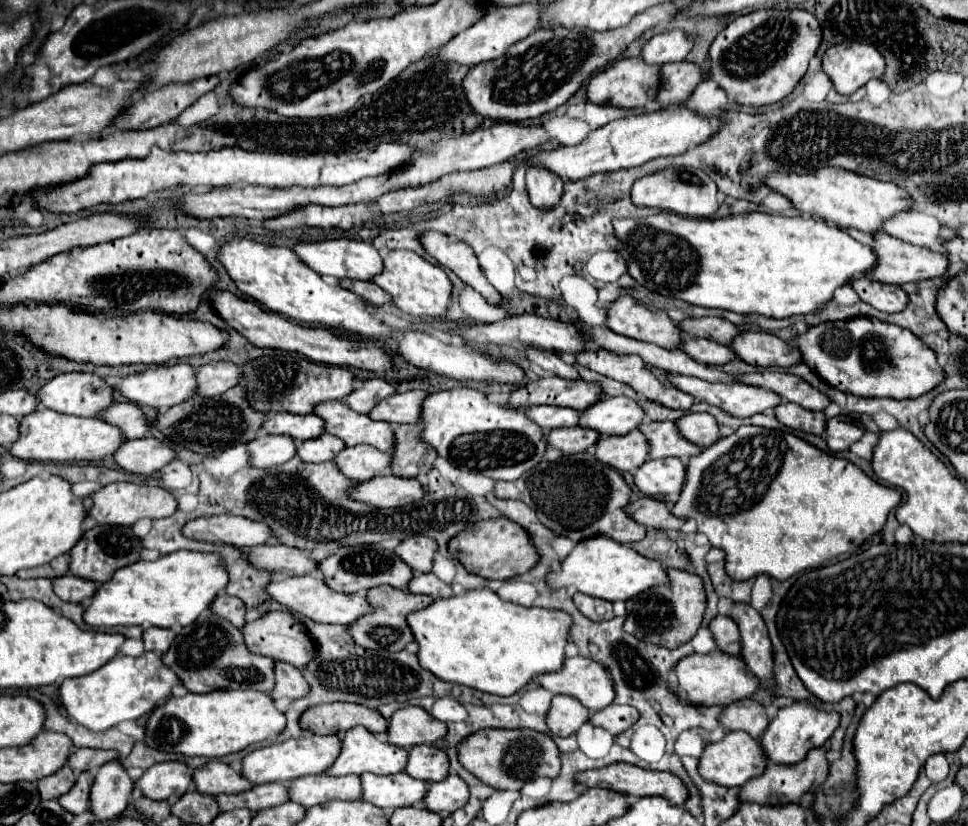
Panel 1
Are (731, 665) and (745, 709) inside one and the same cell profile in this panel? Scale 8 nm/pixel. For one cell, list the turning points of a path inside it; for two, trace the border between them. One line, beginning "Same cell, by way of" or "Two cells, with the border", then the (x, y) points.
Two cells, with the border (722, 707), (728, 706), (730, 703), (736, 702), (737, 700), (742, 700), (746, 697), (752, 697)

